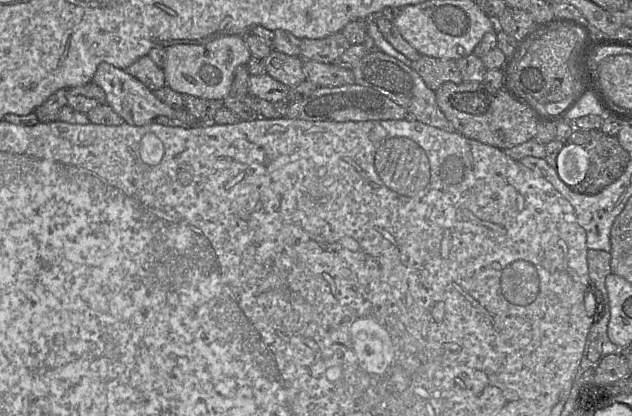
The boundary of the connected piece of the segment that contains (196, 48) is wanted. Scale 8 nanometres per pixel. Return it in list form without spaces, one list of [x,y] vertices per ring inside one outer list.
[[[220,35],[200,44],[175,44],[166,47],[167,60],[163,71],[166,77],[166,86],[183,96],[194,96],[203,99],[224,100],[230,93],[233,82],[233,73],[237,66],[246,65],[252,54],[240,35]]]

